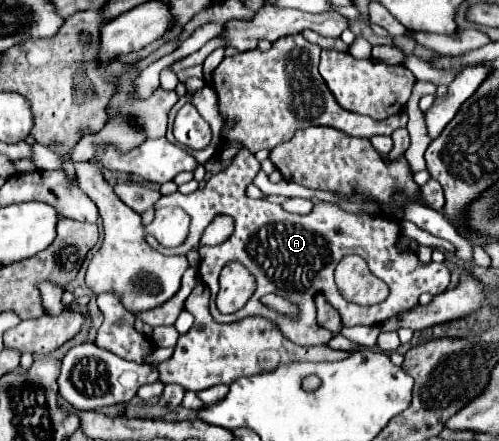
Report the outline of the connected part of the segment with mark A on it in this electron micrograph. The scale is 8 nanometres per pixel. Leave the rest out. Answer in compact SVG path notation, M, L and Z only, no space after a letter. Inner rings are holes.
M241 147L237 151L237 155L229 161L227 169L213 175L205 183L205 187L197 189L191 195L183 195L183 193L175 191L173 195L161 197L151 209L147 209L141 215L145 225L153 221L153 213L157 209L167 207L167 205L181 207L183 211L187 211L191 215L191 233L187 237L187 243L183 243L181 247L165 249L157 243L157 239L153 235L145 237L145 241L163 255L187 255L195 245L199 245L203 229L213 221L215 215L225 213L225 215L231 215L235 219L235 233L225 243L215 245L215 247L199 245L199 257L201 257L199 275L201 275L201 281L211 291L211 315L217 323L233 323L233 321L239 321L247 315L263 315L263 317L269 317L271 321L275 321L293 343L297 343L297 345L319 345L321 343L323 345L331 339L331 331L327 331L325 327L321 327L317 323L315 301L313 301L315 293L325 295L325 299L339 311L345 327L355 327L355 325L379 325L379 323L383 323L383 321L387 321L403 311L413 309L417 305L421 293L439 295L447 289L449 269L445 267L445 263L431 261L429 265L421 265L417 257L409 257L407 253L401 253L397 249L399 223L389 219L389 217L353 215L353 213L341 211L337 205L331 205L331 203L315 205L309 215L293 215L293 213L283 211L281 205L247 197L247 193L245 193L247 185L253 181L259 167L261 165L253 157L253 153L247 151L245 147ZM353 253L361 255L367 261L369 271L387 283L389 297L383 303L364 307L355 305L355 303L345 301L339 295L339 291L335 289L333 271L345 255L353 255ZM231 261L243 263L249 269L249 273L255 277L257 287L255 287L255 293L251 295L251 299L247 301L245 307L241 307L235 313L225 315L217 309L215 297L219 293L221 269ZM267 293L277 293L277 295L289 299L293 305L297 305L299 307L297 317L289 319L287 315L281 315L275 309L267 309L267 307L257 305L259 299Z

